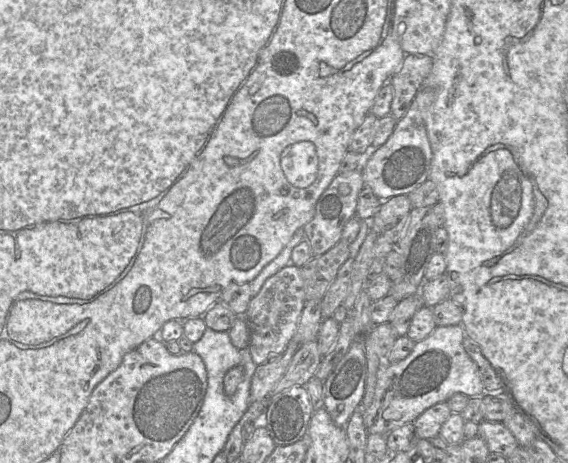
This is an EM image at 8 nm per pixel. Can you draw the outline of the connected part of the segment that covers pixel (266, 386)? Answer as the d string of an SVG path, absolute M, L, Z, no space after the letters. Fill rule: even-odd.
M290 341L280 354L273 356L263 364L257 365L251 379L251 401L267 399L275 385L286 373L299 346L295 341Z

